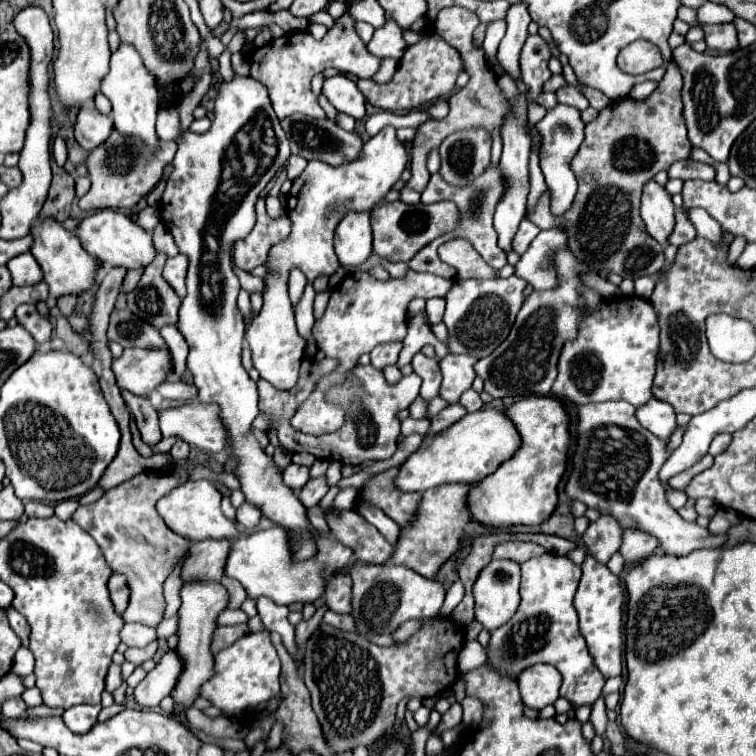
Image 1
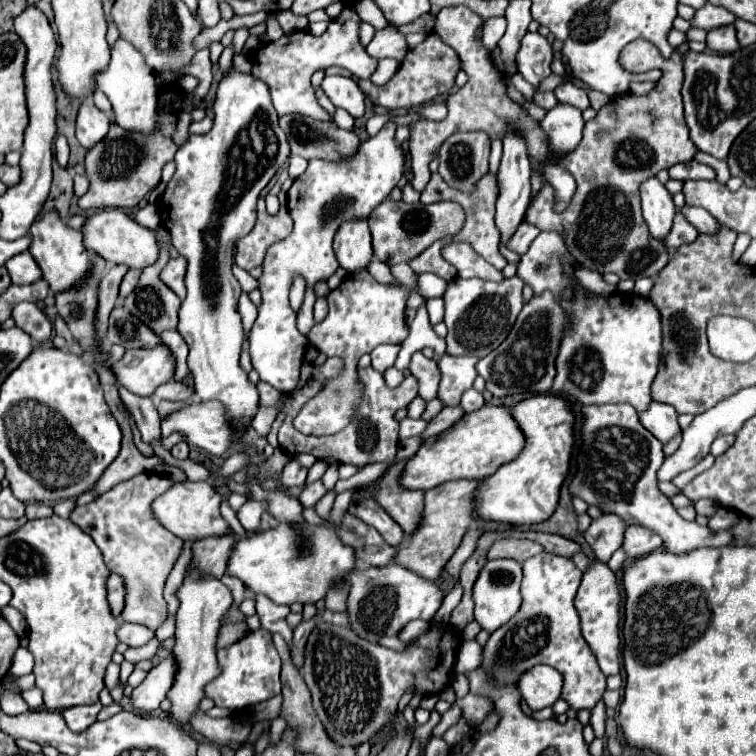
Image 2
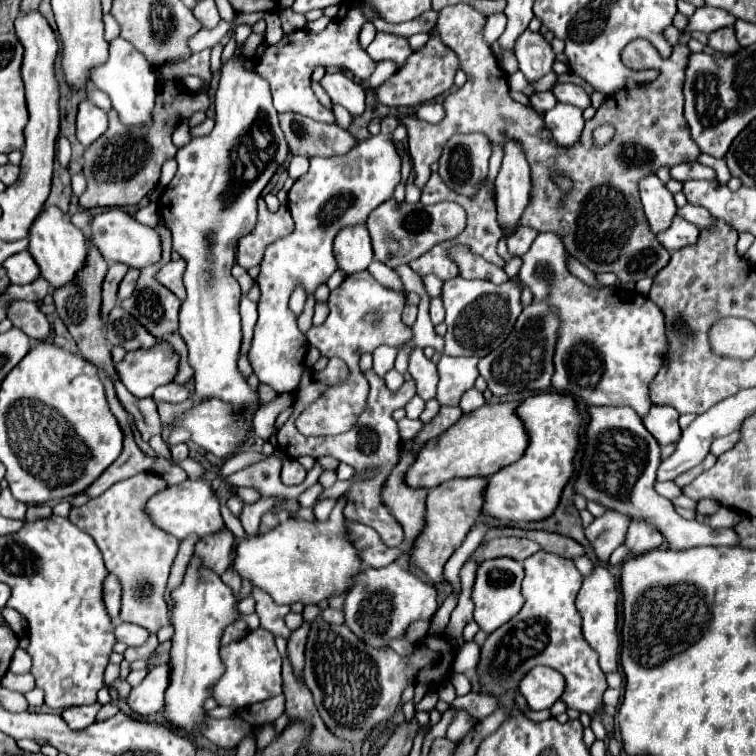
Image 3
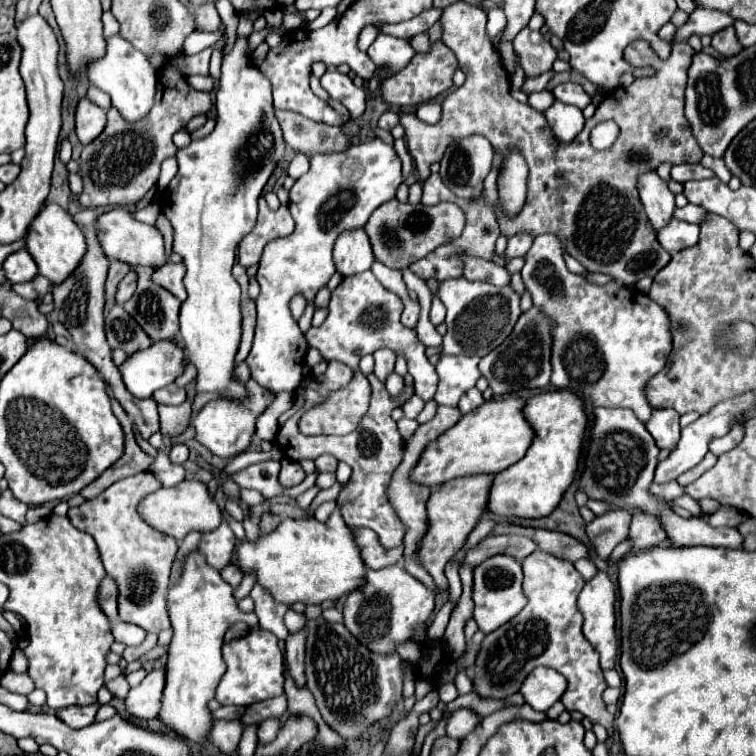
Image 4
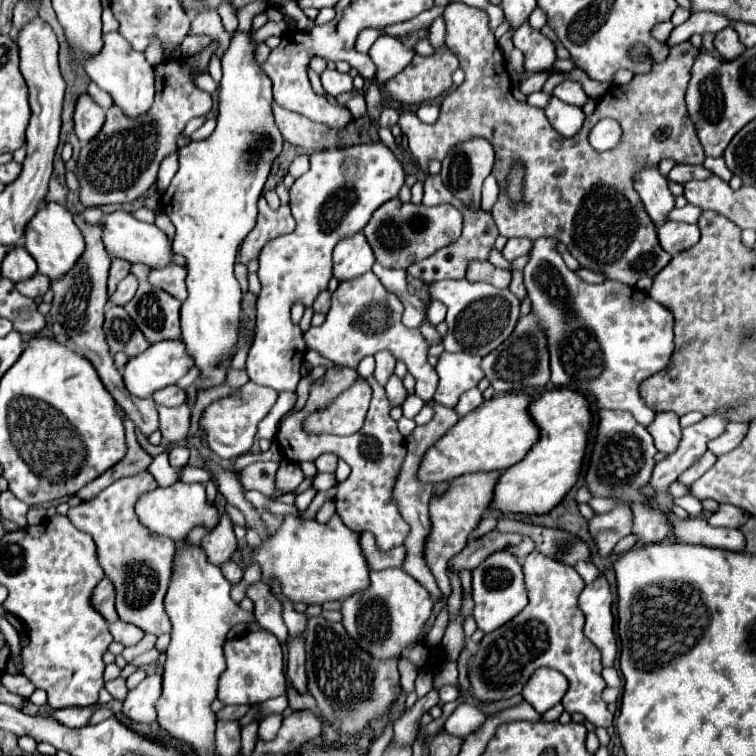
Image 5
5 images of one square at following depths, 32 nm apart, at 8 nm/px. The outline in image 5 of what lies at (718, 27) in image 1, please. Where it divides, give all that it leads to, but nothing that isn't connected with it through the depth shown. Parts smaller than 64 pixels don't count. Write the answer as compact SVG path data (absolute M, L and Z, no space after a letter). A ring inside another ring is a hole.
M732 26L720 30L714 38L714 48L720 52L722 58L726 60L734 60L736 56L740 56L740 52L744 52L744 44L740 44L738 36L736 36L736 30Z

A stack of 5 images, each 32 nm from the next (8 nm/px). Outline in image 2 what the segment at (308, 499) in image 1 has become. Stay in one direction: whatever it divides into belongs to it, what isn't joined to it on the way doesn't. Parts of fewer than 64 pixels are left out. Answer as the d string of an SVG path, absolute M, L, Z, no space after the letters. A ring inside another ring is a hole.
M316 480L316 482L308 484L308 486L302 490L302 494L298 496L298 500L300 500L300 504L302 504L304 508L310 508L310 506L314 506L326 492L328 492L328 490L326 490L326 486L322 484L322 480Z

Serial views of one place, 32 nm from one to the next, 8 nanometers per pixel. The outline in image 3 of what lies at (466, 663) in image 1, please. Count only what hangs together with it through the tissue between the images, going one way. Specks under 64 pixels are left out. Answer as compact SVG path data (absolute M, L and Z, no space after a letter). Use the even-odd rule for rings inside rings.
M464 642L460 652L456 654L452 668L454 672L472 672L476 670L478 662L480 662L480 646L476 642Z

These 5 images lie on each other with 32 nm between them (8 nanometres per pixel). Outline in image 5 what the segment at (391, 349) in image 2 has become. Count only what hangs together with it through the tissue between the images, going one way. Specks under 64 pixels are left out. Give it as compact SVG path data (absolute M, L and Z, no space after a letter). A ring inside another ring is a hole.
M380 350L374 354L376 358L376 370L374 370L374 378L380 382L380 384L386 384L386 380L392 376L394 372L394 364L396 360L392 358L392 352L388 350Z

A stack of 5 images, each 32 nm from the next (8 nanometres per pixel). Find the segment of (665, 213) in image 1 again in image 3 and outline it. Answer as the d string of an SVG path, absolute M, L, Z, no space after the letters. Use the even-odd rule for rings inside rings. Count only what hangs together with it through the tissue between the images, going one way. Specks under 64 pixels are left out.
M648 176L640 182L640 198L650 230L656 236L668 230L676 214L676 204L672 194L666 190L666 186L656 176Z

